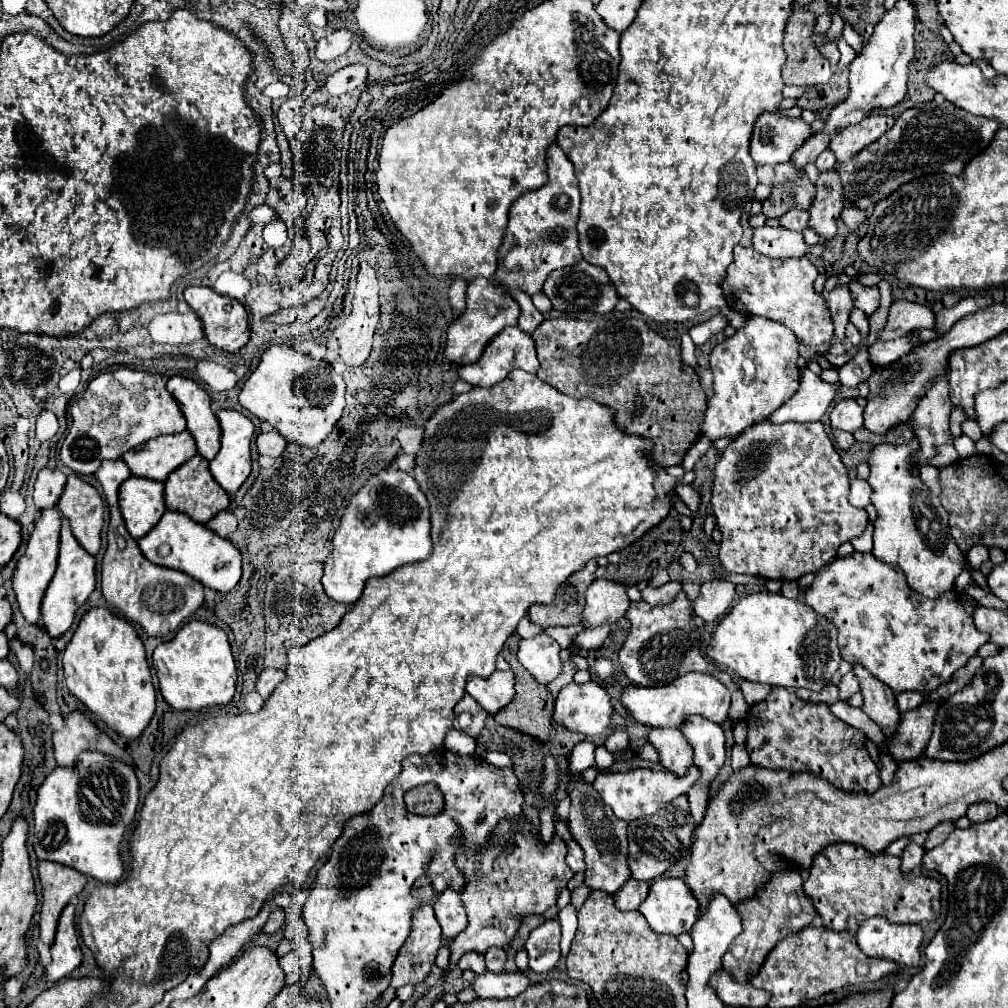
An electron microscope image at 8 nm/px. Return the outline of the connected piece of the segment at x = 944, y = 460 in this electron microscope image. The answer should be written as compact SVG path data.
M949 442L949 444L945 444L945 446L941 446L941 450L937 450L937 458L933 460L933 466L947 466L947 464L951 464L953 460L957 460L959 456L957 456L957 450L953 448L953 444Z

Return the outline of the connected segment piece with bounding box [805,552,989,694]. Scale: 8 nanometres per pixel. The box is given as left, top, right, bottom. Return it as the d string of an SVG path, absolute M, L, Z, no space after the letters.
M853 552L849 558L835 558L833 562L829 562L829 566L817 570L813 584L807 590L805 602L819 614L833 620L839 630L841 656L851 664L855 660L865 664L865 668L881 682L891 686L895 694L903 690L915 690L923 694L935 690L939 684L949 682L953 672L971 656L975 656L981 644L989 642L989 634L983 634L973 626L973 618L965 612L961 596L957 592L945 594L945 598L937 600L925 598L915 590L909 590L905 574L901 574L901 570L885 562L877 562L873 554Z

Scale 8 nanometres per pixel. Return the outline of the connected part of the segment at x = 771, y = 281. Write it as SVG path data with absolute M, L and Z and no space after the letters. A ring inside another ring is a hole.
M737 246L733 250L733 256L735 260L727 268L727 276L723 280L723 292L729 308L741 314L757 314L777 320L791 328L797 338L807 346L819 346L833 338L833 322L829 308L825 306L823 296L813 290L817 268L807 256L775 260L763 256L753 248L743 246Z

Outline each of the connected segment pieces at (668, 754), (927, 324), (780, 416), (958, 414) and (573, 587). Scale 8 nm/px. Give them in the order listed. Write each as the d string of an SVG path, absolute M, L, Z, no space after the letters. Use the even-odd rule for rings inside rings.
M653 728L649 742L659 750L661 764L677 776L685 774L687 766L693 762L691 746L677 728Z
M895 300L891 304L887 326L879 334L879 340L901 338L911 330L919 328L935 328L935 314L921 304L913 304L909 300Z
M807 366L801 368L801 380L797 392L769 418L771 422L815 422L821 420L827 408L833 404L835 396L843 388L841 382L825 382L819 374L811 372Z
M953 406L953 410L951 410L951 432L953 432L953 436L961 434L961 424L967 420L965 416L967 414L965 414L965 410L961 410L961 406Z
M589 560L583 570L571 574L565 584L559 586L555 600L551 604L533 604L527 612L529 620L541 628L551 626L571 626L581 622L581 610L585 608L585 592L595 580L597 562Z

